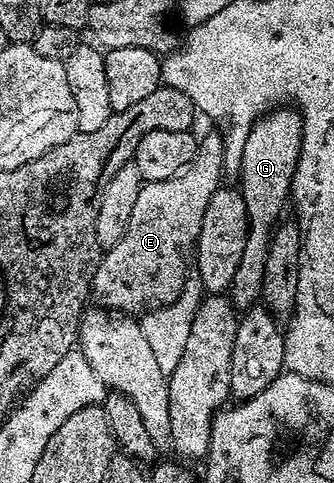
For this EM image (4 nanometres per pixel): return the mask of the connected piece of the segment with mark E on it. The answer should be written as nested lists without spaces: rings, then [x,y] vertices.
[[[208,135],[199,140],[196,156],[186,165],[180,174],[166,177],[166,181],[144,183],[138,193],[138,201],[134,205],[134,214],[130,217],[130,225],[126,225],[126,233],[118,245],[107,248],[103,252],[98,269],[92,278],[91,298],[99,306],[123,311],[125,313],[144,313],[149,309],[166,307],[180,298],[184,290],[184,250],[191,248],[196,242],[202,217],[210,205],[210,197],[220,186],[220,179],[226,172],[226,143],[223,138]]]

